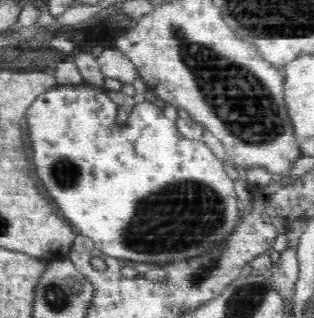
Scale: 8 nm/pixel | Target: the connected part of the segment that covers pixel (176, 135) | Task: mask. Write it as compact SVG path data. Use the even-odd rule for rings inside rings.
M82 82L78 85L56 84L52 89L41 93L40 97L28 107L28 111L25 113L26 123L28 124L26 137L32 143L32 149L30 149L32 169L36 173L36 179L40 181L42 189L46 191L48 199L54 203L56 211L62 215L62 219L66 221L76 235L93 241L95 248L109 257L162 266L166 264L168 259L172 263L172 261L184 258L190 259L190 257L196 257L200 253L206 253L206 249L216 240L230 235L230 231L236 227L238 217L240 217L233 182L223 170L222 162L206 147L203 141L184 138L178 131L175 121L166 118L162 110L155 104L147 101L136 104L124 121L118 119L117 108L117 104L108 95L108 89L104 86L96 86L92 82Z

